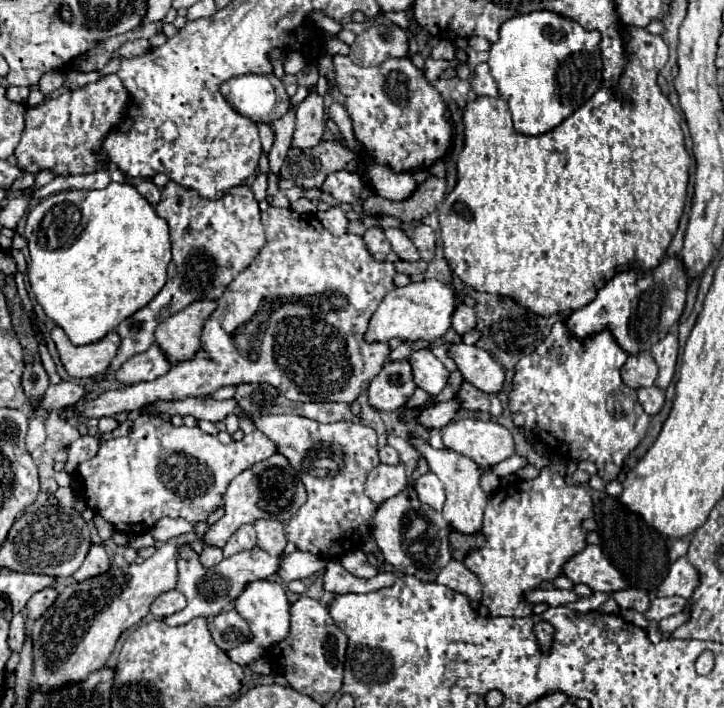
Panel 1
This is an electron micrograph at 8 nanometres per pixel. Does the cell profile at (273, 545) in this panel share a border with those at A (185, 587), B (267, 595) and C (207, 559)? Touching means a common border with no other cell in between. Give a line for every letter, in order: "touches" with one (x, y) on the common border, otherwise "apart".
A: touches (267, 551)
B: apart
C: apart

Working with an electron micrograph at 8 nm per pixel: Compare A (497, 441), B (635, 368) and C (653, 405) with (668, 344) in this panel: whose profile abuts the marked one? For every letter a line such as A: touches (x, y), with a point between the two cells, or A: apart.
A: apart
B: touches (656, 365)
C: touches (659, 387)

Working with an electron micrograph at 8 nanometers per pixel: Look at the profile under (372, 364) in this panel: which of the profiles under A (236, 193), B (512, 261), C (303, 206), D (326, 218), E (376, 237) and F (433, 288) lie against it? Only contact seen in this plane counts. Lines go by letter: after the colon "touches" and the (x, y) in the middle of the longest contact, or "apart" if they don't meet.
A: touches (252, 260)
B: apart
C: touches (301, 212)
D: touches (327, 229)
E: touches (371, 254)
F: touches (369, 321)

